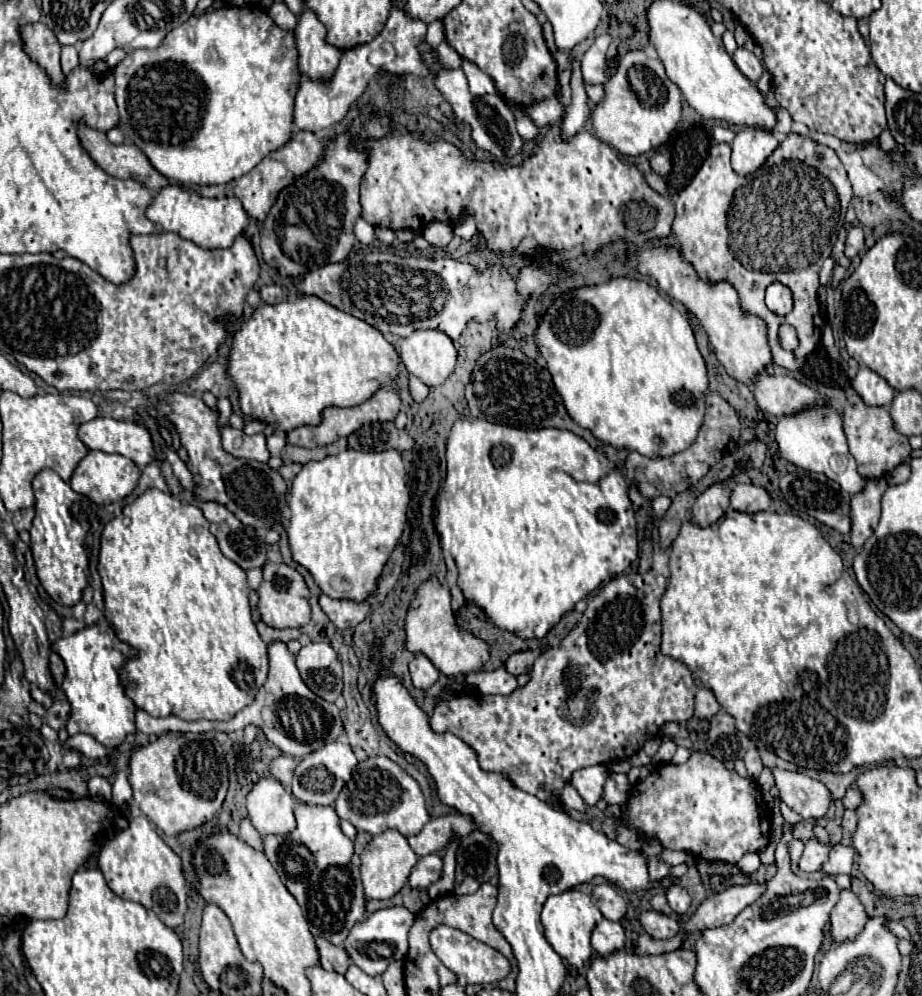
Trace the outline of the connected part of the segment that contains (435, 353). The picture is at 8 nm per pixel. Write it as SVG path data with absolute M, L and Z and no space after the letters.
M415 330L411 336L403 338L399 344L399 356L409 374L421 378L427 386L439 386L443 384L449 374L455 368L457 362L457 350L453 346L453 340L443 334L441 330Z

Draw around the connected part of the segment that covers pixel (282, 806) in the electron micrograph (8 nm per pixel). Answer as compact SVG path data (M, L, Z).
M261 778L247 796L247 810L259 834L289 834L295 830L293 794L275 778Z

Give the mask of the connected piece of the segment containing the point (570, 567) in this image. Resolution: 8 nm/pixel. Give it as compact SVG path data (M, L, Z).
M457 420L451 428L446 444L447 475L435 498L436 531L449 550L459 568L459 588L465 598L475 602L501 630L513 632L519 638L545 638L547 632L561 620L561 616L573 606L587 598L595 588L622 574L633 560L637 560L637 523L633 504L629 504L629 486L619 468L605 458L603 452L593 450L581 436L569 430L543 428L543 430L519 430L487 420Z

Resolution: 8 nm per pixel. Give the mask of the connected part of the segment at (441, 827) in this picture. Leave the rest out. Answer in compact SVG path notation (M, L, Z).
M463 814L433 818L433 820L427 822L427 826L417 836L409 838L409 846L413 848L413 852L419 858L423 858L427 854L443 850L449 844L453 832L457 832L463 838L471 830L475 830L475 820L467 818Z

